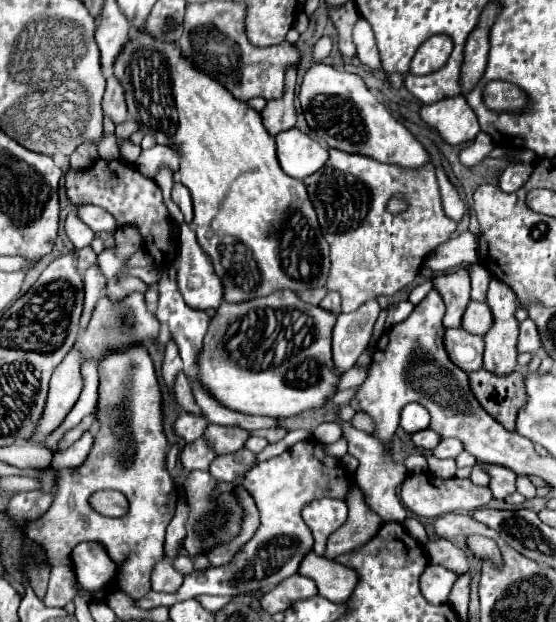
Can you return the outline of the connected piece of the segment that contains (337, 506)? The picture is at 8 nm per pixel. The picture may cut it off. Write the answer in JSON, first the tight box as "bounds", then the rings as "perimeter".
{"bounds":[302,498,346,552],"perimeter":[[[320,498],[304,506],[302,518],[314,536],[314,552],[326,552],[328,536],[346,520],[346,504],[336,498]]]}

